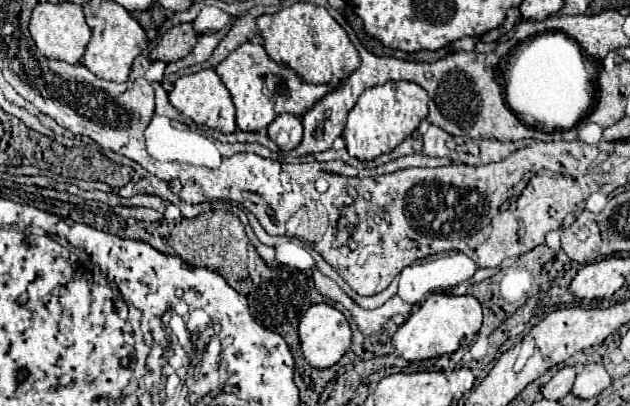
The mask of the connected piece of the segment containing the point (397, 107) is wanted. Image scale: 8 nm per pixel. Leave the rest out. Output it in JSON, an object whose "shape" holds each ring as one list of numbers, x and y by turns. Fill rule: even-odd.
{"shape":[[386,82,362,92,356,106,350,110,344,134,346,150,358,160,374,160,380,154,394,150,408,138,428,114,428,94,414,82]]}

